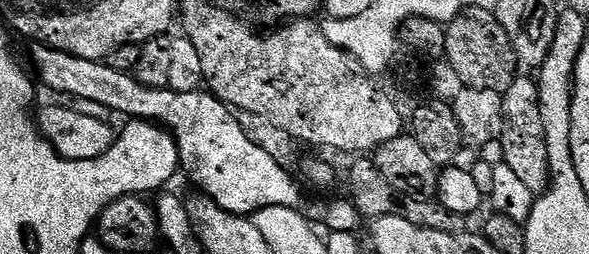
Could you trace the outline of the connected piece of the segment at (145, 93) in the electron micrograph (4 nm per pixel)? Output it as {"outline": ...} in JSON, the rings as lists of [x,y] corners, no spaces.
{"outline":[[[37,43],[30,48],[30,57],[39,77],[37,80],[50,90],[79,97],[90,105],[99,105],[114,113],[123,113],[126,119],[162,126],[174,138],[181,172],[186,172],[202,188],[199,190],[224,211],[235,213],[237,217],[250,217],[262,208],[297,209],[311,222],[327,225],[330,233],[357,234],[358,228],[364,225],[361,208],[355,202],[353,205],[350,201],[309,201],[305,191],[298,186],[297,176],[280,167],[262,146],[258,146],[247,126],[238,122],[239,114],[213,93],[201,88],[183,93],[169,87],[150,88],[139,83],[133,74],[114,70],[105,62],[80,59]]]}

